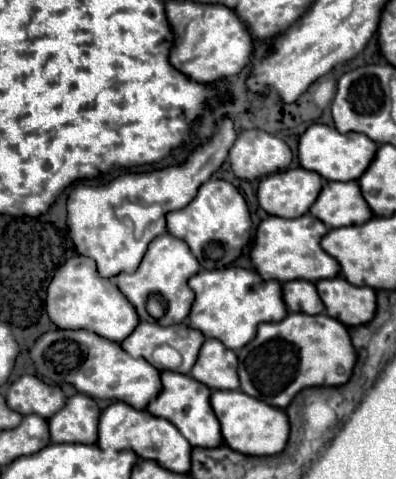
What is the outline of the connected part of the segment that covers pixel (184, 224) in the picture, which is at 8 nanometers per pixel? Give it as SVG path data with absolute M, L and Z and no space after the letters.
M225 180L205 182L189 206L167 214L167 232L187 242L187 246L205 270L229 266L249 242L249 230L251 218L247 204L243 196Z

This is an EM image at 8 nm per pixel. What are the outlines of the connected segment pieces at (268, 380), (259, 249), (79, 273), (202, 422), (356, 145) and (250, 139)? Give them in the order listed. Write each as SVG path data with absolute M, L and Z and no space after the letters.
M287 314L281 322L259 324L257 336L237 350L239 390L285 410L293 396L307 386L341 386L349 380L355 350L345 324L327 314Z
M305 214L301 218L279 218L267 216L257 232L251 246L251 262L263 280L277 280L277 282L291 282L291 280L309 280L317 282L321 278L331 278L339 274L339 262L323 252L319 240L327 234L327 226L315 216Z
M75 254L71 260L67 260L67 264L63 264L55 272L55 276L47 288L45 308L47 308L51 322L57 328L89 330L111 342L125 340L139 324L135 308L119 292L117 284L111 278L101 278L97 274L95 260L91 260L87 256L79 256L79 254Z
M161 372L161 392L157 394L157 398L147 406L147 412L151 412L153 416L165 418L171 424L175 424L181 434L189 440L191 446L201 446L201 448L215 448L215 444L221 444L221 428L219 428L219 420L211 410L209 404L209 396L211 390L197 382L191 376L179 374L179 372Z
M325 124L309 126L299 138L299 150L297 150L299 164L305 170L317 172L323 180L339 180L339 182L359 180L359 176L367 170L367 164L373 160L375 152L377 152L377 144L369 140L365 134L359 132L341 134Z
M243 130L229 150L235 176L245 180L283 172L291 164L289 146L275 134L263 130Z

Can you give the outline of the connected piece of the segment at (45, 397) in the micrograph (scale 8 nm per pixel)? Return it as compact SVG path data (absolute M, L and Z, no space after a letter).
M35 376L17 378L7 390L7 406L19 414L39 414L51 418L65 404L65 396L59 386L49 386Z

